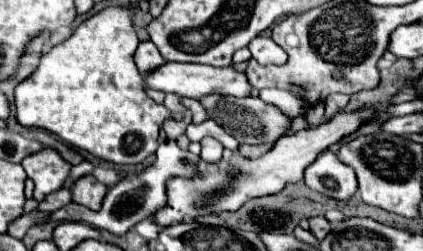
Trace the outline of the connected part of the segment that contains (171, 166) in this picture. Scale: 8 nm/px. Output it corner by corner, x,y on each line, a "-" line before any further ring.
166,141
158,147
156,161
150,167
146,167
140,175
122,179
118,185
114,185
108,191
100,211
90,211
78,203
68,203
66,207
50,213
50,217
46,221
80,221
80,223
88,223
88,225
98,227
98,229
106,229
114,235
124,235
130,227
152,217
160,207
164,207
164,203
166,203
166,181
170,177
176,177
176,175
178,177
192,177
196,173
196,163
198,163
196,155
192,155
190,151
182,151
176,145
176,141

